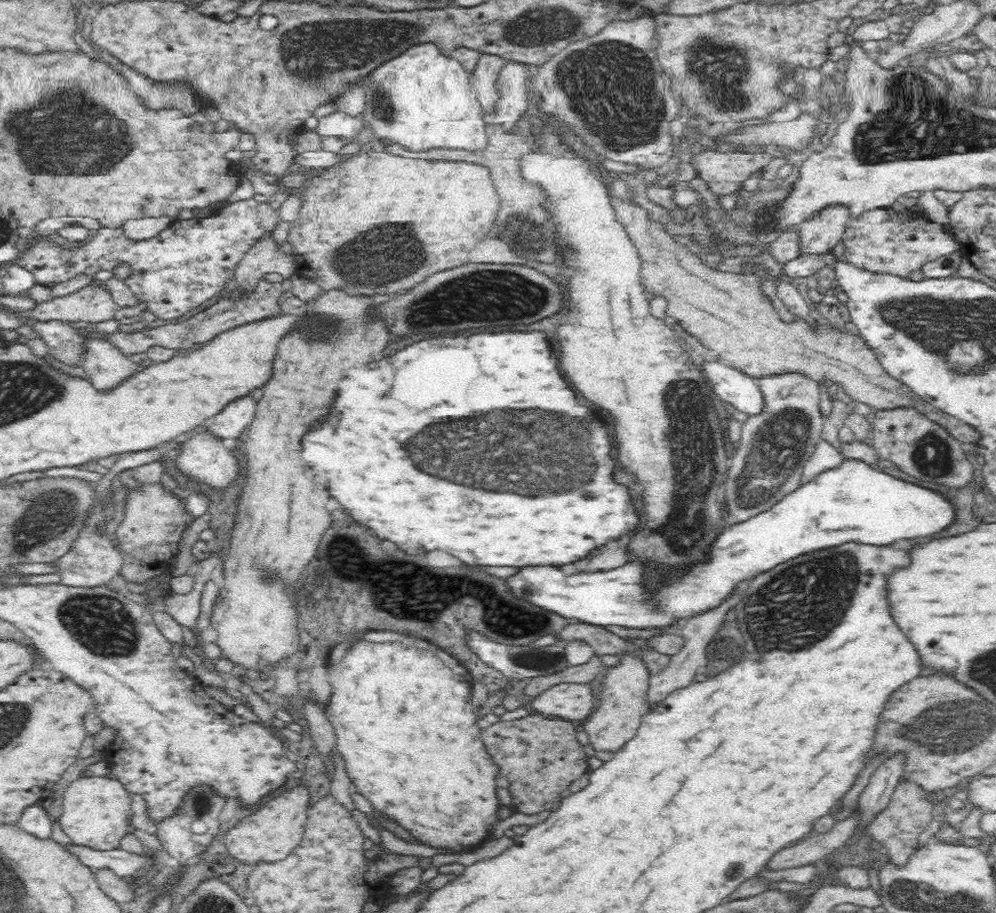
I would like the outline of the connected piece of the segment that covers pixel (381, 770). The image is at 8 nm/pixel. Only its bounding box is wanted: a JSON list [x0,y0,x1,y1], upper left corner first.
[325,638,500,852]

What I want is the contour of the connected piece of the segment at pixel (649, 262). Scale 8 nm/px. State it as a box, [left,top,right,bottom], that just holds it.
[608,187,978,442]

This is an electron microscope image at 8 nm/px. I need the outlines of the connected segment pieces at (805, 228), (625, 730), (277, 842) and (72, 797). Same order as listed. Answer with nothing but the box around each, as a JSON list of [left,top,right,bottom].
[[796,204,851,254],[581,638,654,752],[223,784,311,865],[58,776,131,851]]

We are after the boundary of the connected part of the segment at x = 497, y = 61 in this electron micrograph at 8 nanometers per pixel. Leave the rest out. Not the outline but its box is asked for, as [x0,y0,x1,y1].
[468,53,506,114]

